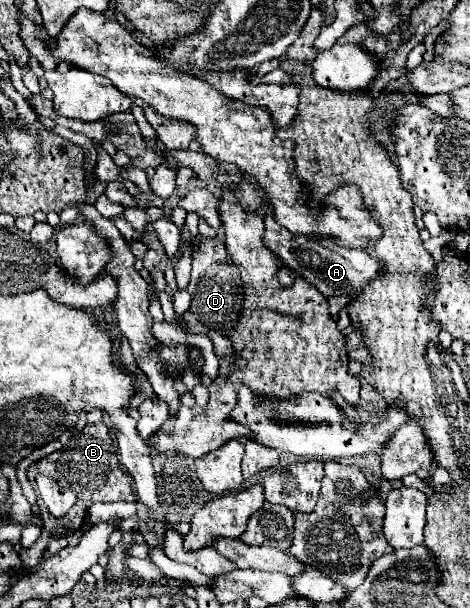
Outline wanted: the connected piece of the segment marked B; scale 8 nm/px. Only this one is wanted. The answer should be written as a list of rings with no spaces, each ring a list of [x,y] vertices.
[[[98,422],[98,424],[88,424],[82,432],[78,432],[76,436],[72,436],[72,438],[68,440],[68,446],[66,446],[66,448],[54,452],[54,454],[48,454],[48,456],[44,456],[42,460],[34,462],[34,464],[28,468],[28,480],[30,480],[30,484],[34,484],[36,474],[46,474],[46,476],[50,476],[52,480],[56,480],[58,484],[68,486],[68,488],[74,490],[76,502],[74,506],[70,508],[66,518],[75,519],[76,523],[79,519],[83,517],[86,518],[88,509],[94,502],[134,502],[134,500],[136,500],[134,490],[132,490],[132,486],[130,486],[130,476],[120,470],[118,456],[116,456],[116,442],[114,442],[112,436],[110,436],[110,428],[108,428],[106,424],[102,424],[102,422]]]

